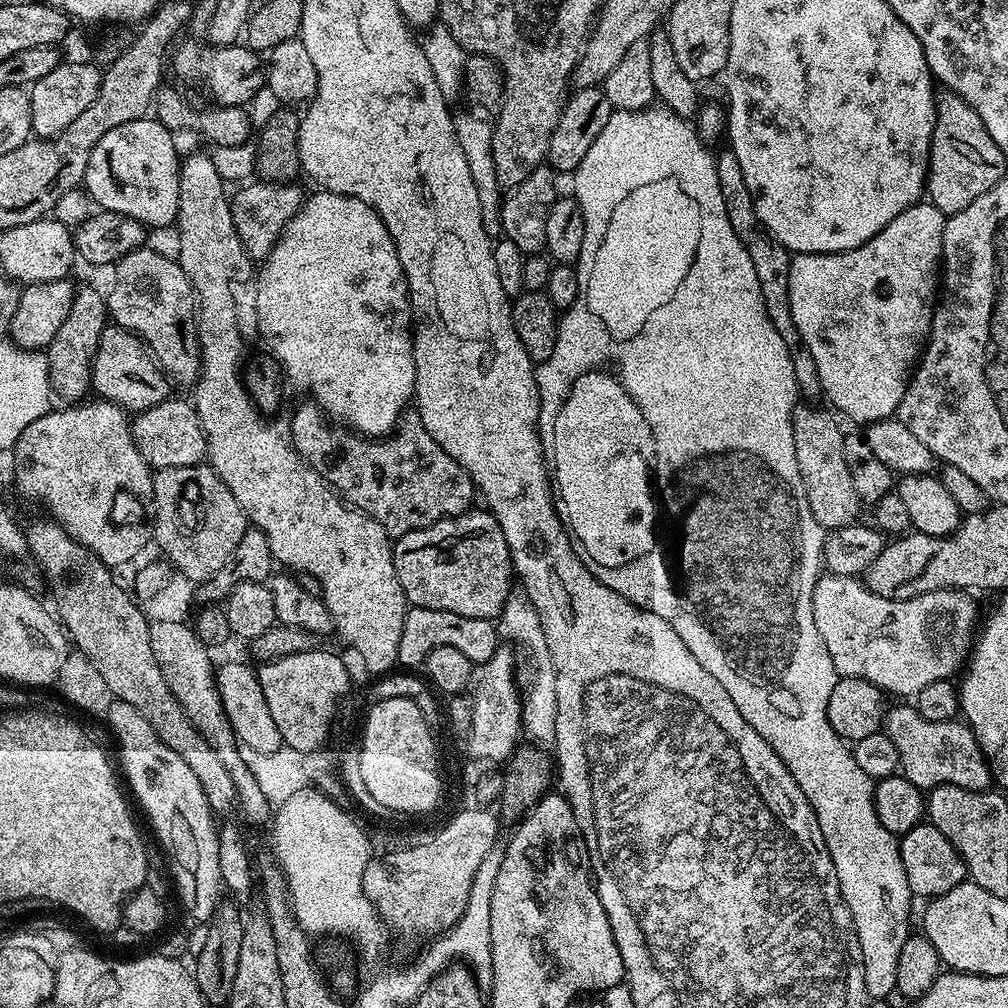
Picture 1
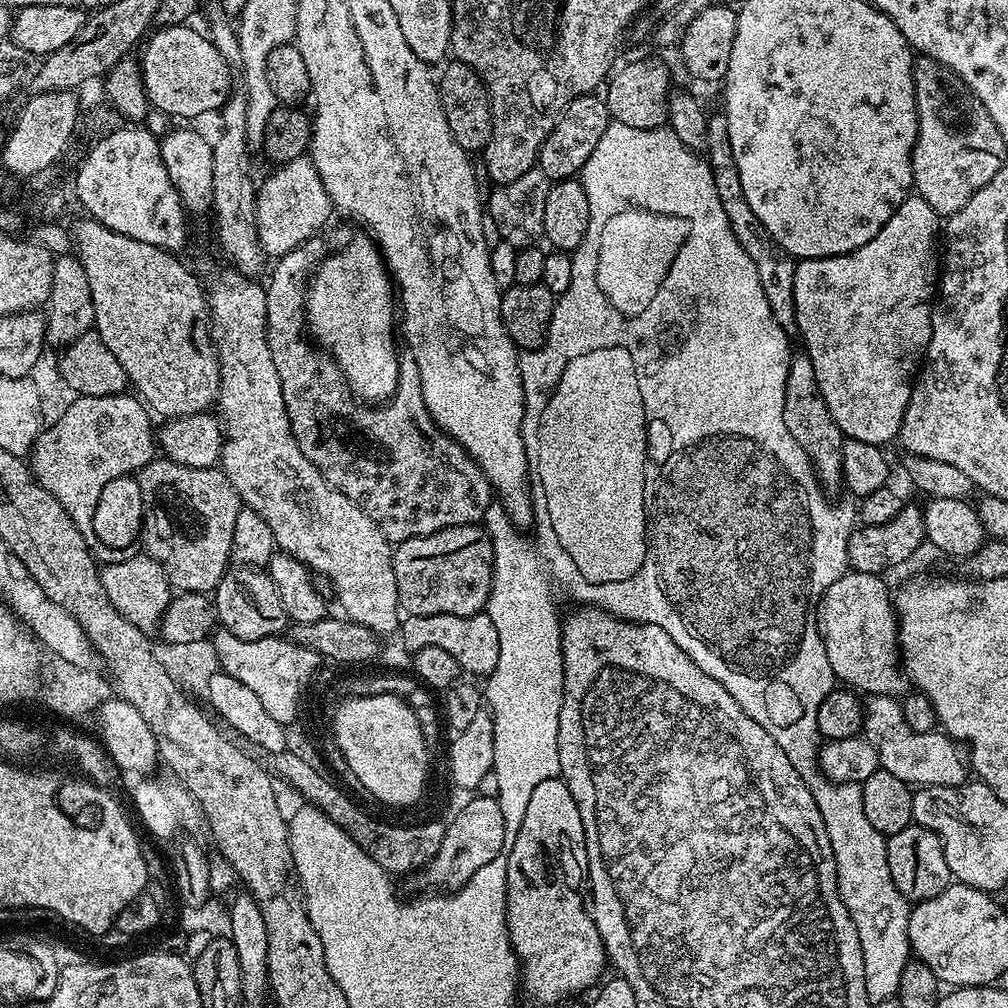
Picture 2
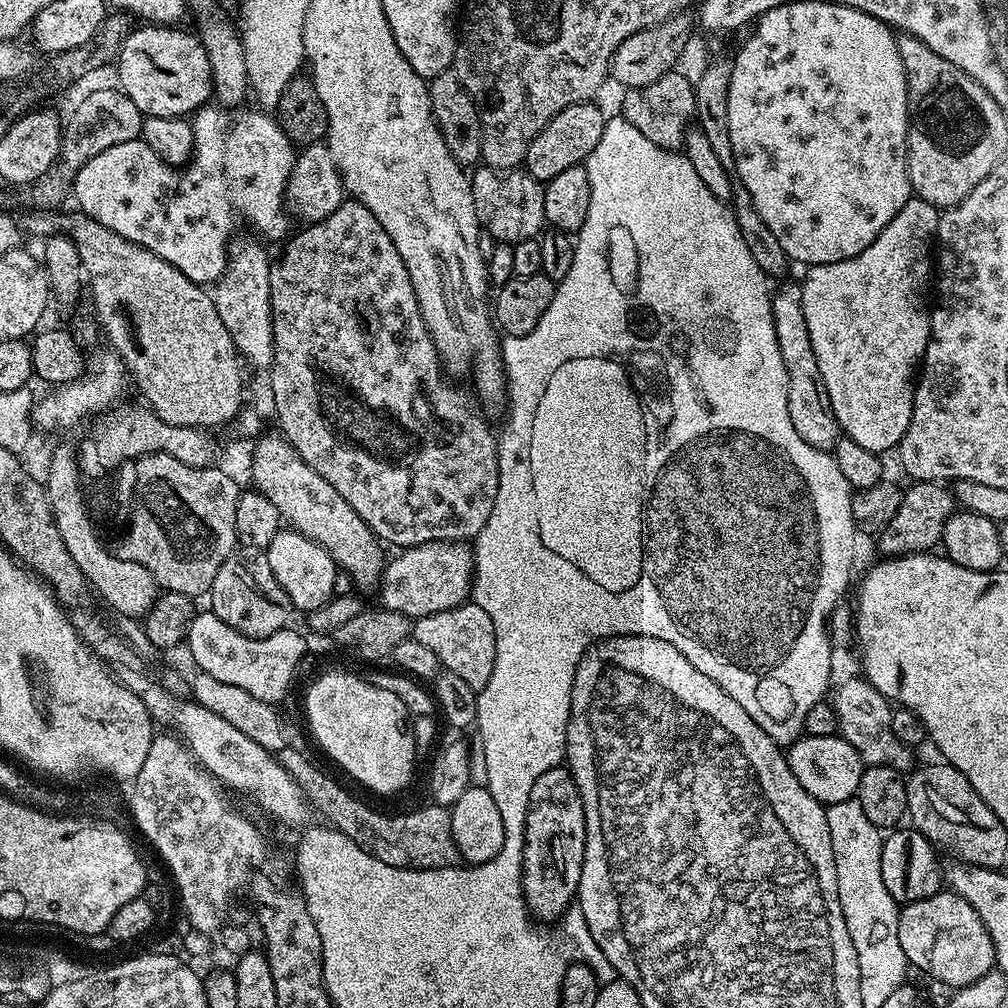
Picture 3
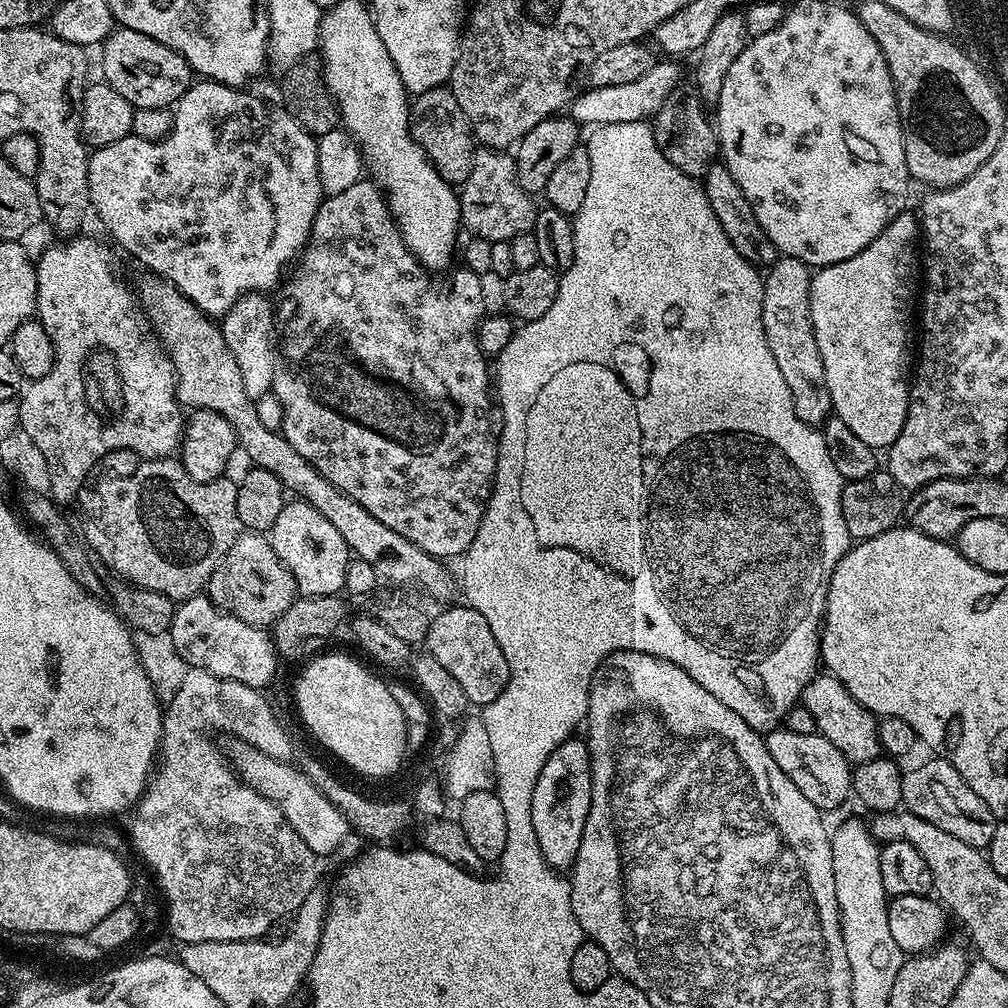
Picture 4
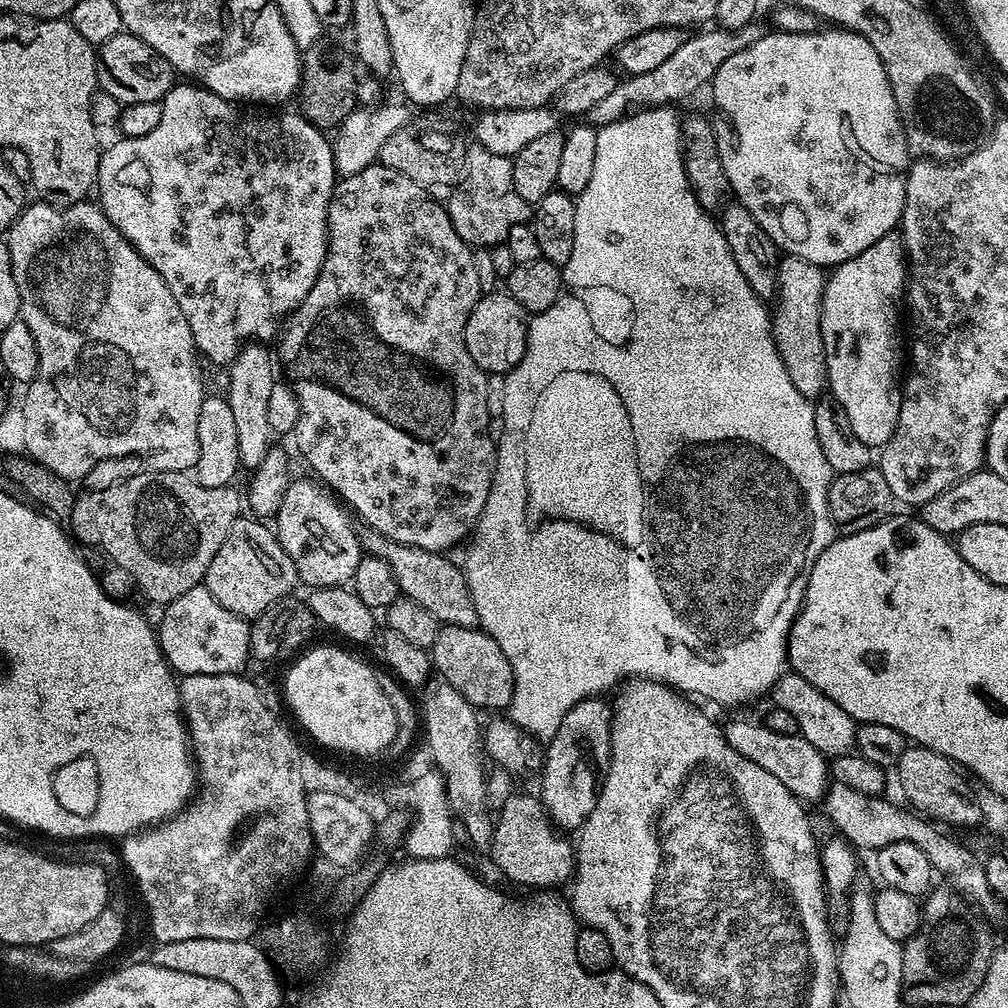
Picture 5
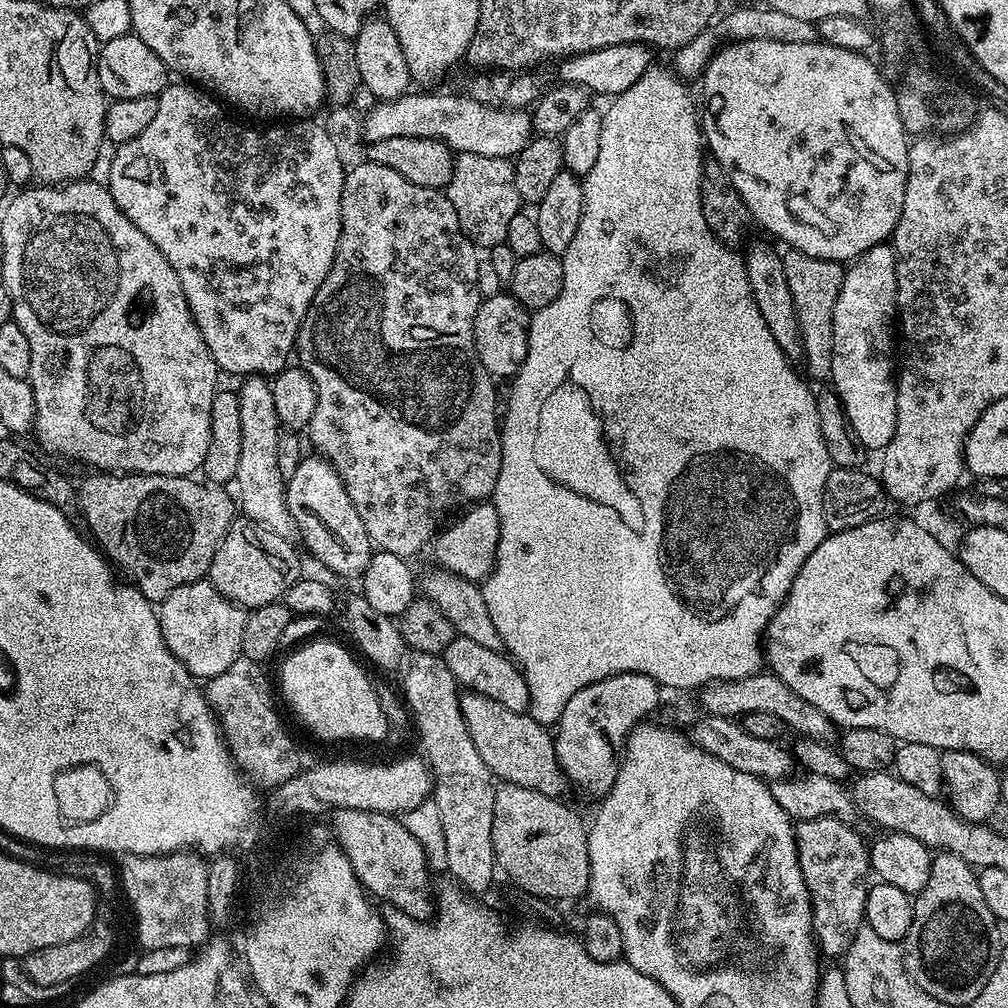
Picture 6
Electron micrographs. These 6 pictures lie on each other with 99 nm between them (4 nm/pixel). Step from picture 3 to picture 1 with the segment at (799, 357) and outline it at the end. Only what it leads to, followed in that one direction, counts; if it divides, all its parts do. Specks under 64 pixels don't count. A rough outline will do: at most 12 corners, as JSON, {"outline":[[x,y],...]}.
{"outline":[[816,407],[792,412],[794,458],[825,530],[857,523],[862,502],[845,433]]}

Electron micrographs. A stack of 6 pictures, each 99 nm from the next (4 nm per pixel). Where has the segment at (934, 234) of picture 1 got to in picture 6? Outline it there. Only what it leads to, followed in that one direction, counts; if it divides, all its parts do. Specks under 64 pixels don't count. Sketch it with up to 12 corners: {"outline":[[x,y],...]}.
{"outline":[[896,252],[847,265],[832,375],[869,450],[898,422]]}

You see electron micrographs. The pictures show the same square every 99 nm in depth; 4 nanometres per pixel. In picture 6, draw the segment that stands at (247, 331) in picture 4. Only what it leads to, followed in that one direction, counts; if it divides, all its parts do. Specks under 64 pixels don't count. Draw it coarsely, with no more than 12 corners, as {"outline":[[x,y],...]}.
{"outline":[[259,374],[238,388],[234,487],[247,519],[295,541],[278,470],[282,425]]}

